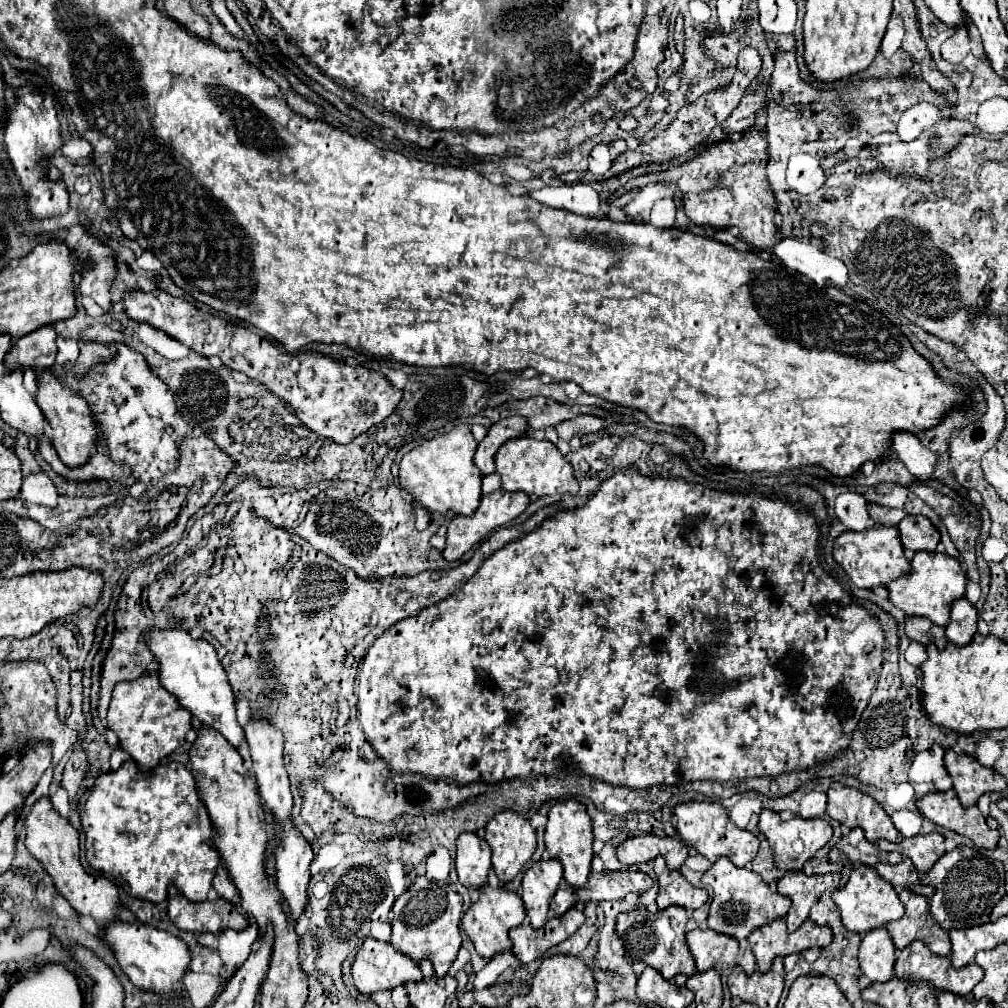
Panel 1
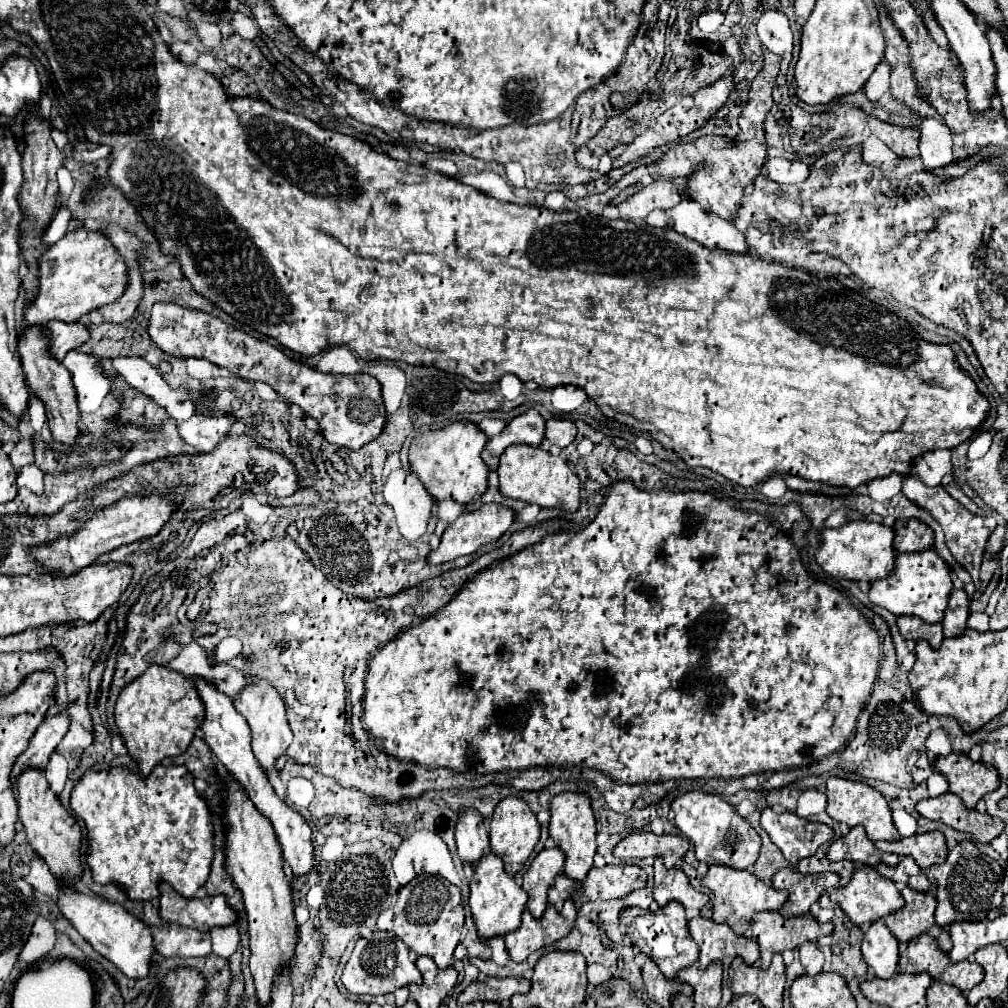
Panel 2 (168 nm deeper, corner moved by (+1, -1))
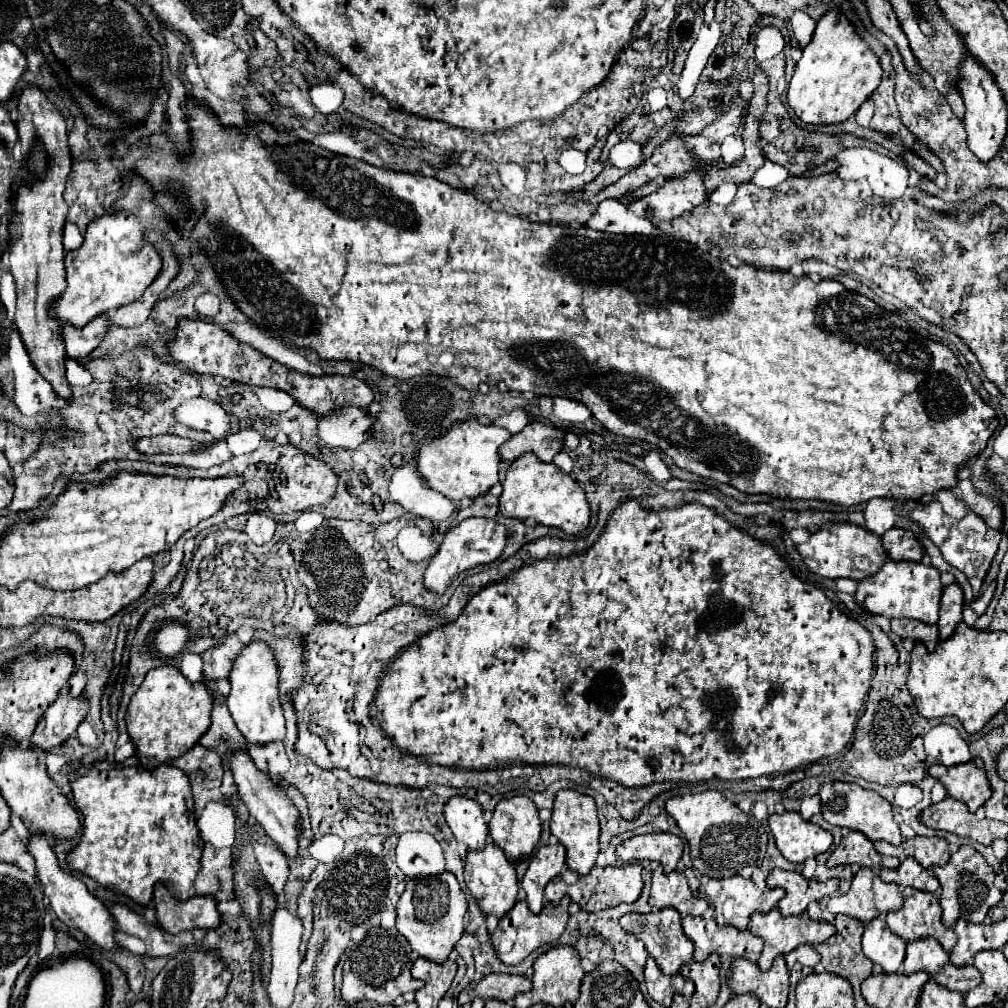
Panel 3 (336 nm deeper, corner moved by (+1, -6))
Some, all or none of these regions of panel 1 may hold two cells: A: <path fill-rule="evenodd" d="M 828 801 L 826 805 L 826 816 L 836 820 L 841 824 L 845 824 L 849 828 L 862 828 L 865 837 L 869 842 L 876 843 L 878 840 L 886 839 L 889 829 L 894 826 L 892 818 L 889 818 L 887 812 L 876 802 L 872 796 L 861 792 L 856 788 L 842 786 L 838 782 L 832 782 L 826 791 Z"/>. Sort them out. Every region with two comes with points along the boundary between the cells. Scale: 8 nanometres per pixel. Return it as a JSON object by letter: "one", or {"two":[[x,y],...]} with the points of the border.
{"A":"one"}

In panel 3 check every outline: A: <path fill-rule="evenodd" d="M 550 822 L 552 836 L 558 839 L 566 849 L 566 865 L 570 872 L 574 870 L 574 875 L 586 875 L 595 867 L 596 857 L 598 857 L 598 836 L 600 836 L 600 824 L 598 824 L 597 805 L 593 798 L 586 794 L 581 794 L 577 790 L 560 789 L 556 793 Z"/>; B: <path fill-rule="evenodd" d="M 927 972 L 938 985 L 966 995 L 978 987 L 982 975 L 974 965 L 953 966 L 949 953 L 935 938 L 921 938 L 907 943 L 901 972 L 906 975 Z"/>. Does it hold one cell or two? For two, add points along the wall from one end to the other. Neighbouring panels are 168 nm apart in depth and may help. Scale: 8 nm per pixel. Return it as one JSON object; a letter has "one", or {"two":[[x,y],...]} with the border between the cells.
{"A":"one","B":"one"}

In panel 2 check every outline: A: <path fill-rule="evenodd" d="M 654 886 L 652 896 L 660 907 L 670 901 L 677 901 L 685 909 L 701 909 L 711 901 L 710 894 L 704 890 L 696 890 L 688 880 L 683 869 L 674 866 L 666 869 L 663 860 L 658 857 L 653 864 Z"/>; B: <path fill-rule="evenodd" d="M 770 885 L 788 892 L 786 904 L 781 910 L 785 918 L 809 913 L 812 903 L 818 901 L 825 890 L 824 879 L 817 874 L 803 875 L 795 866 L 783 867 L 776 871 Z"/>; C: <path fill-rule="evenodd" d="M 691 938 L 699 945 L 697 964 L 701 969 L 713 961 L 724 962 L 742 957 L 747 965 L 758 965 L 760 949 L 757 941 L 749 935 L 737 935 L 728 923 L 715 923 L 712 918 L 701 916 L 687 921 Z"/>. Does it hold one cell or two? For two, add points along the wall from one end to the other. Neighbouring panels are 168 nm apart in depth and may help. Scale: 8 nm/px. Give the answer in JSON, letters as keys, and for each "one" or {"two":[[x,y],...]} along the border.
{"A":"one","B":"one","C":"one"}

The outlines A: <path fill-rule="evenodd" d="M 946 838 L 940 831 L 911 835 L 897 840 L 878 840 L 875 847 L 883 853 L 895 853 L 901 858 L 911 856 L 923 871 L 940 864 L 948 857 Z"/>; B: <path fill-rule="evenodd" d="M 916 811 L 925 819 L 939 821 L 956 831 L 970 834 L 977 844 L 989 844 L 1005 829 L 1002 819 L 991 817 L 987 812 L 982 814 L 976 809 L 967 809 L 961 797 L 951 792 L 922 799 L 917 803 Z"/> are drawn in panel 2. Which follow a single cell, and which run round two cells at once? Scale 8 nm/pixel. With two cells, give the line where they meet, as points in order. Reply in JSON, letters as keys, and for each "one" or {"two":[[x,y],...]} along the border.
{"A":"one","B":"one"}

